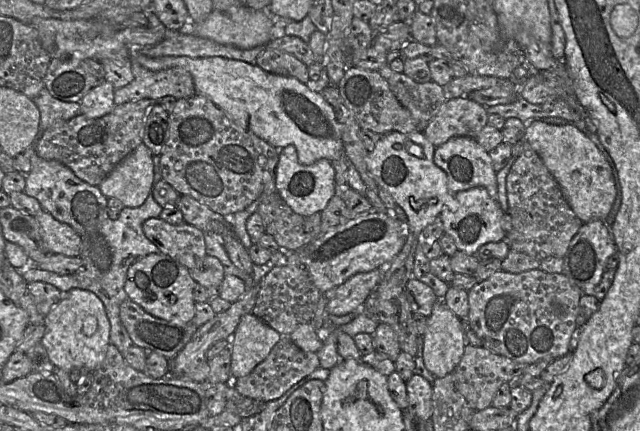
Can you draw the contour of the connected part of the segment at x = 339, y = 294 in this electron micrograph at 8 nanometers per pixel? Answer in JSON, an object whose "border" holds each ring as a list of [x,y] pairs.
{"border":[[[380,269],[357,273],[335,288],[335,291],[325,292],[324,295],[328,298],[326,307],[328,314],[343,316],[364,306],[380,282],[381,274]]]}

